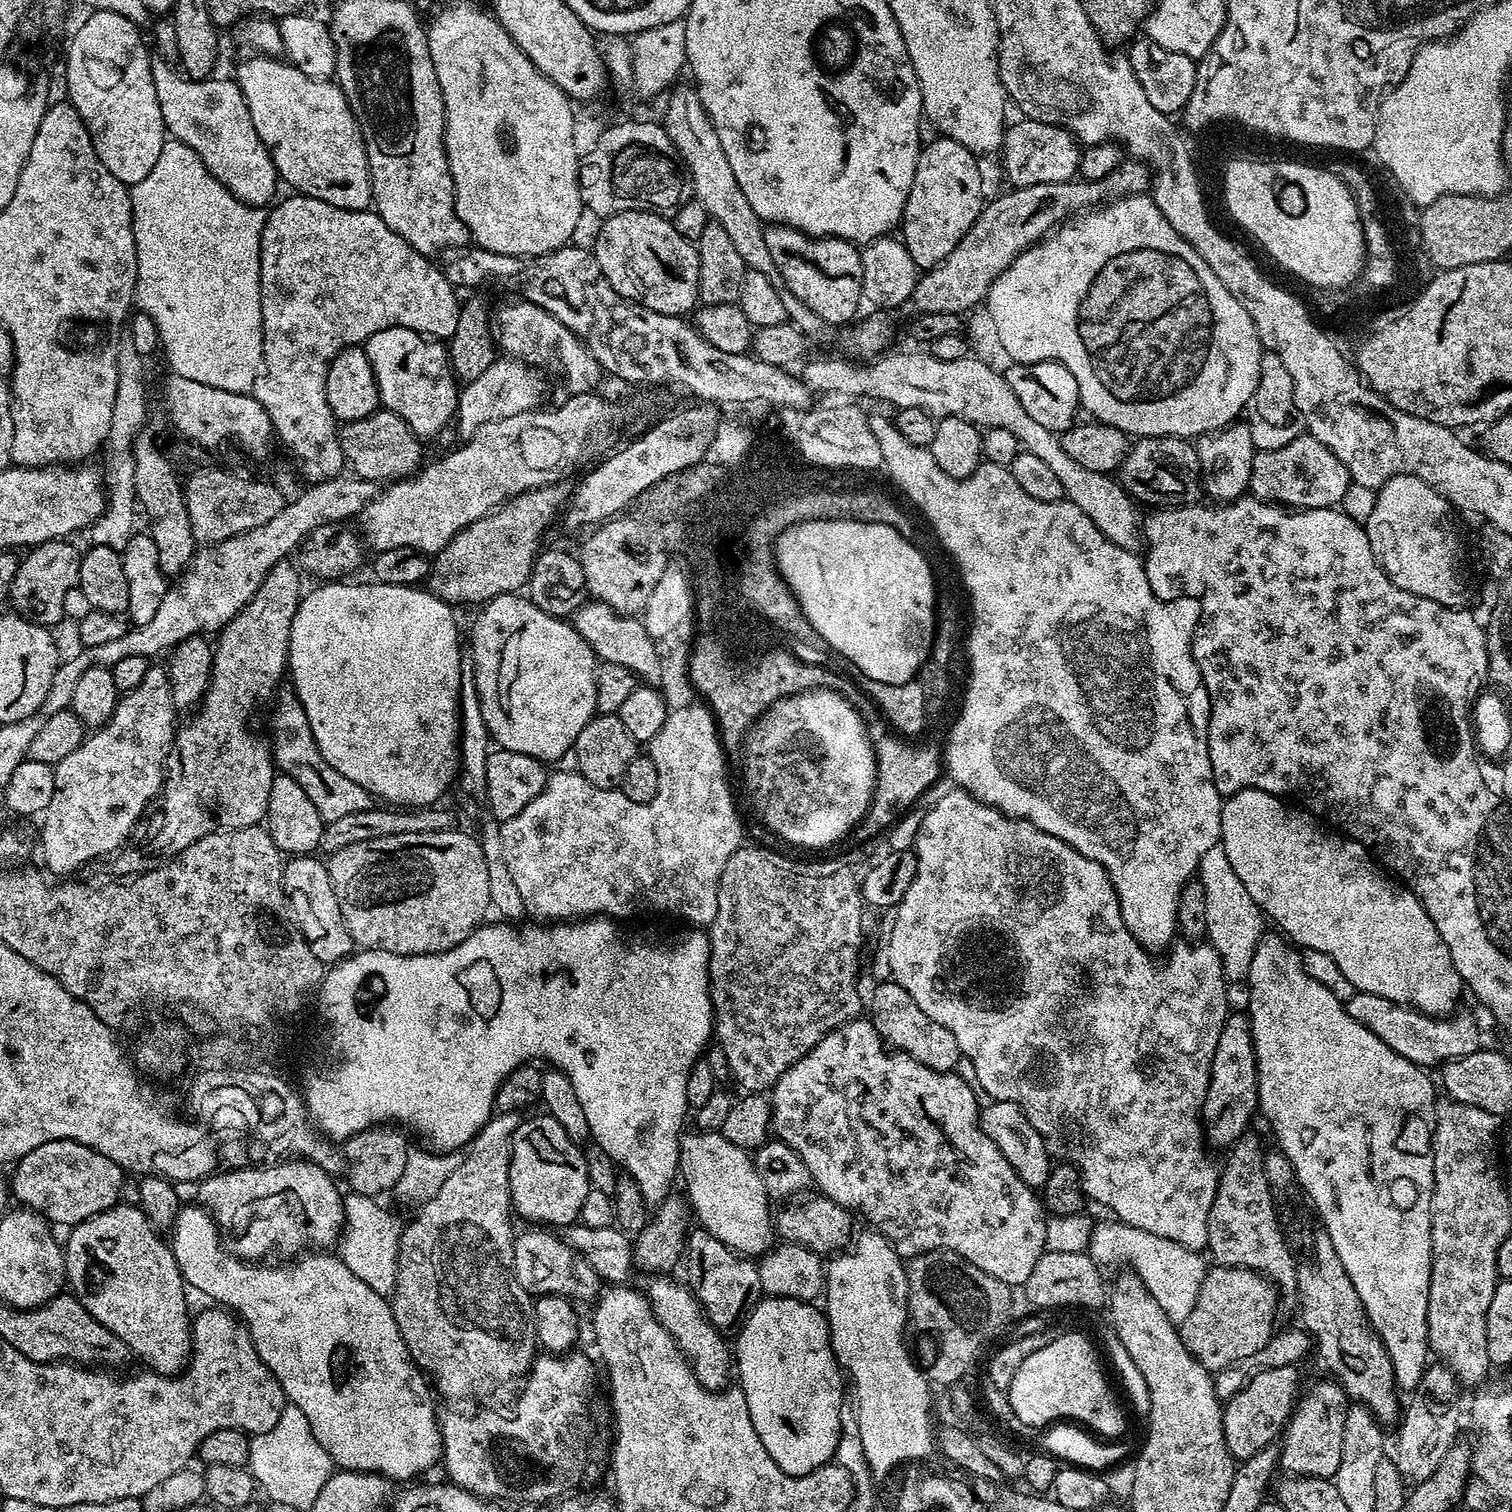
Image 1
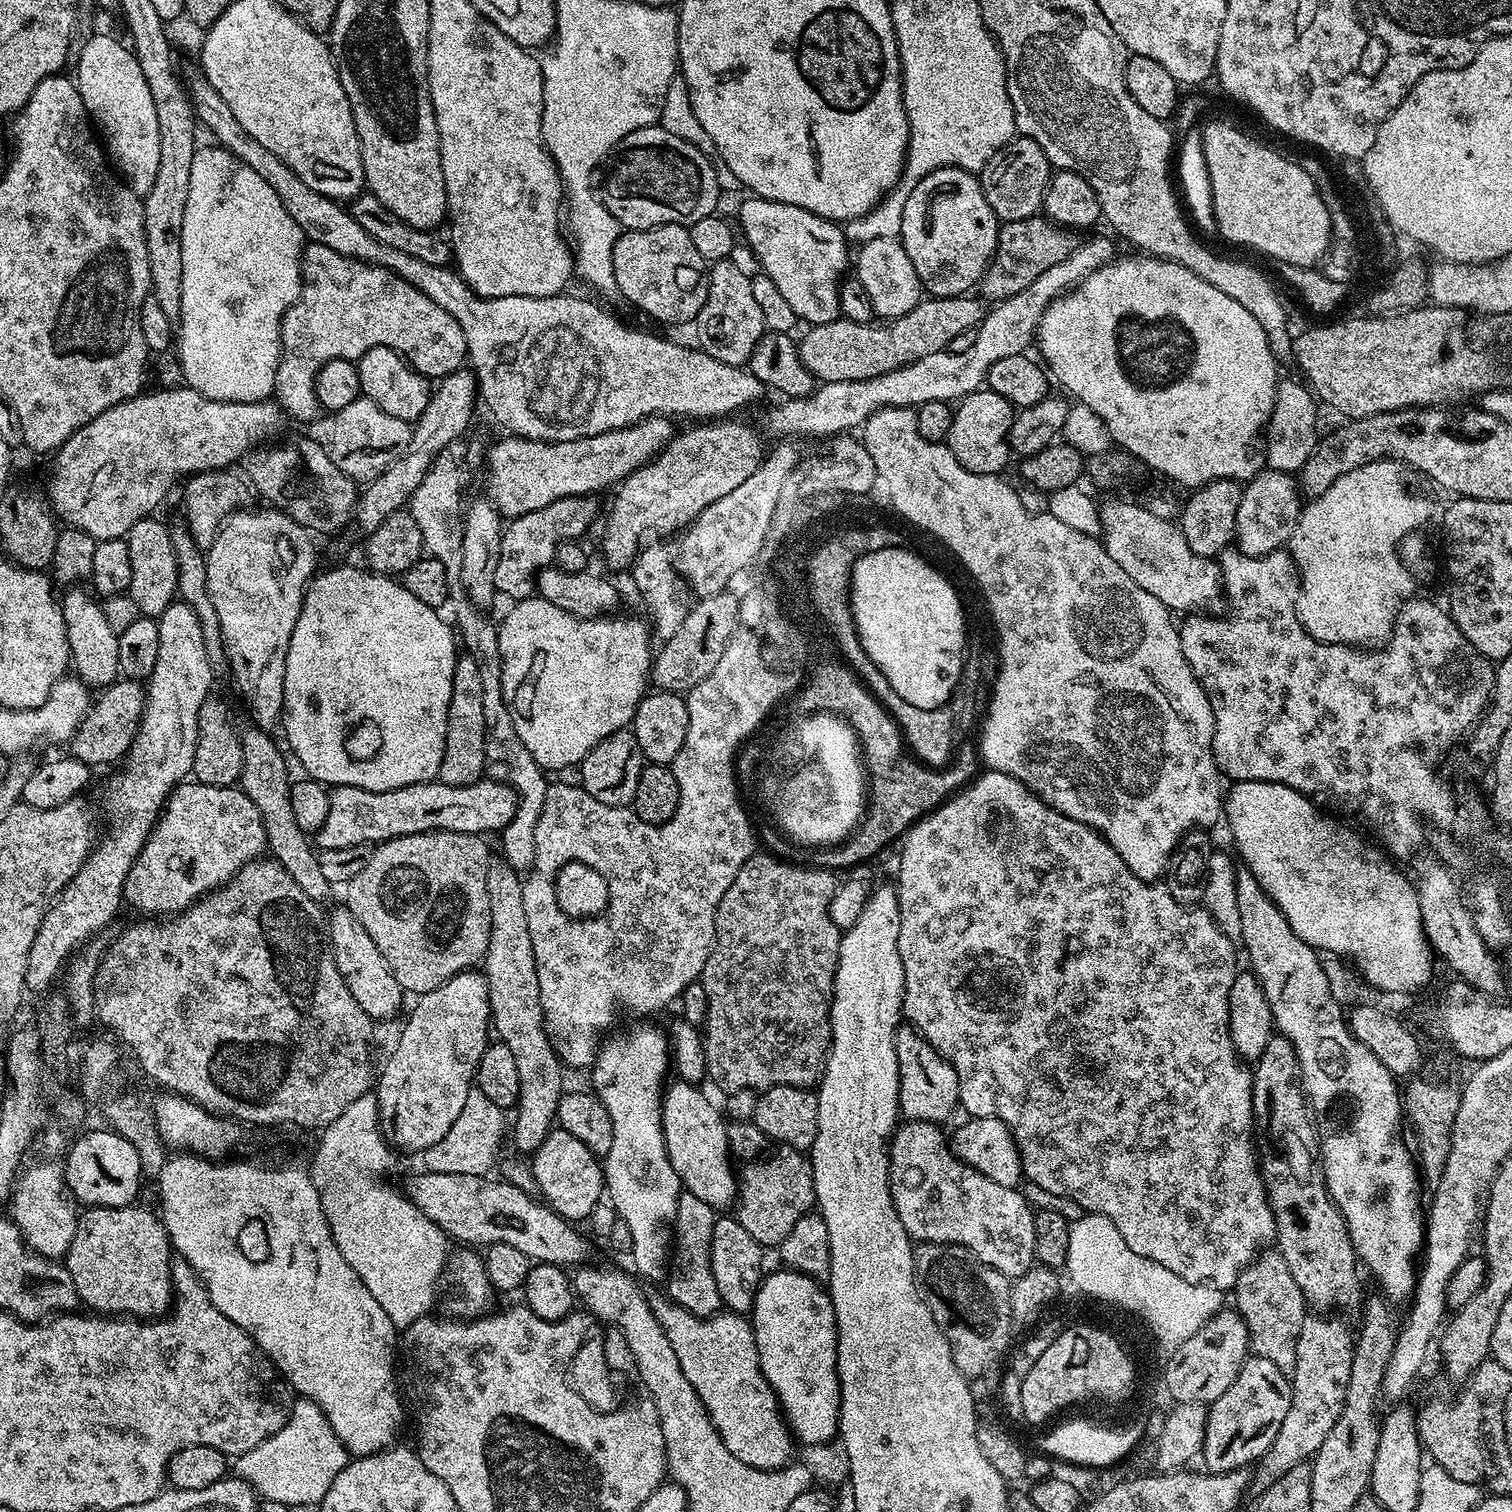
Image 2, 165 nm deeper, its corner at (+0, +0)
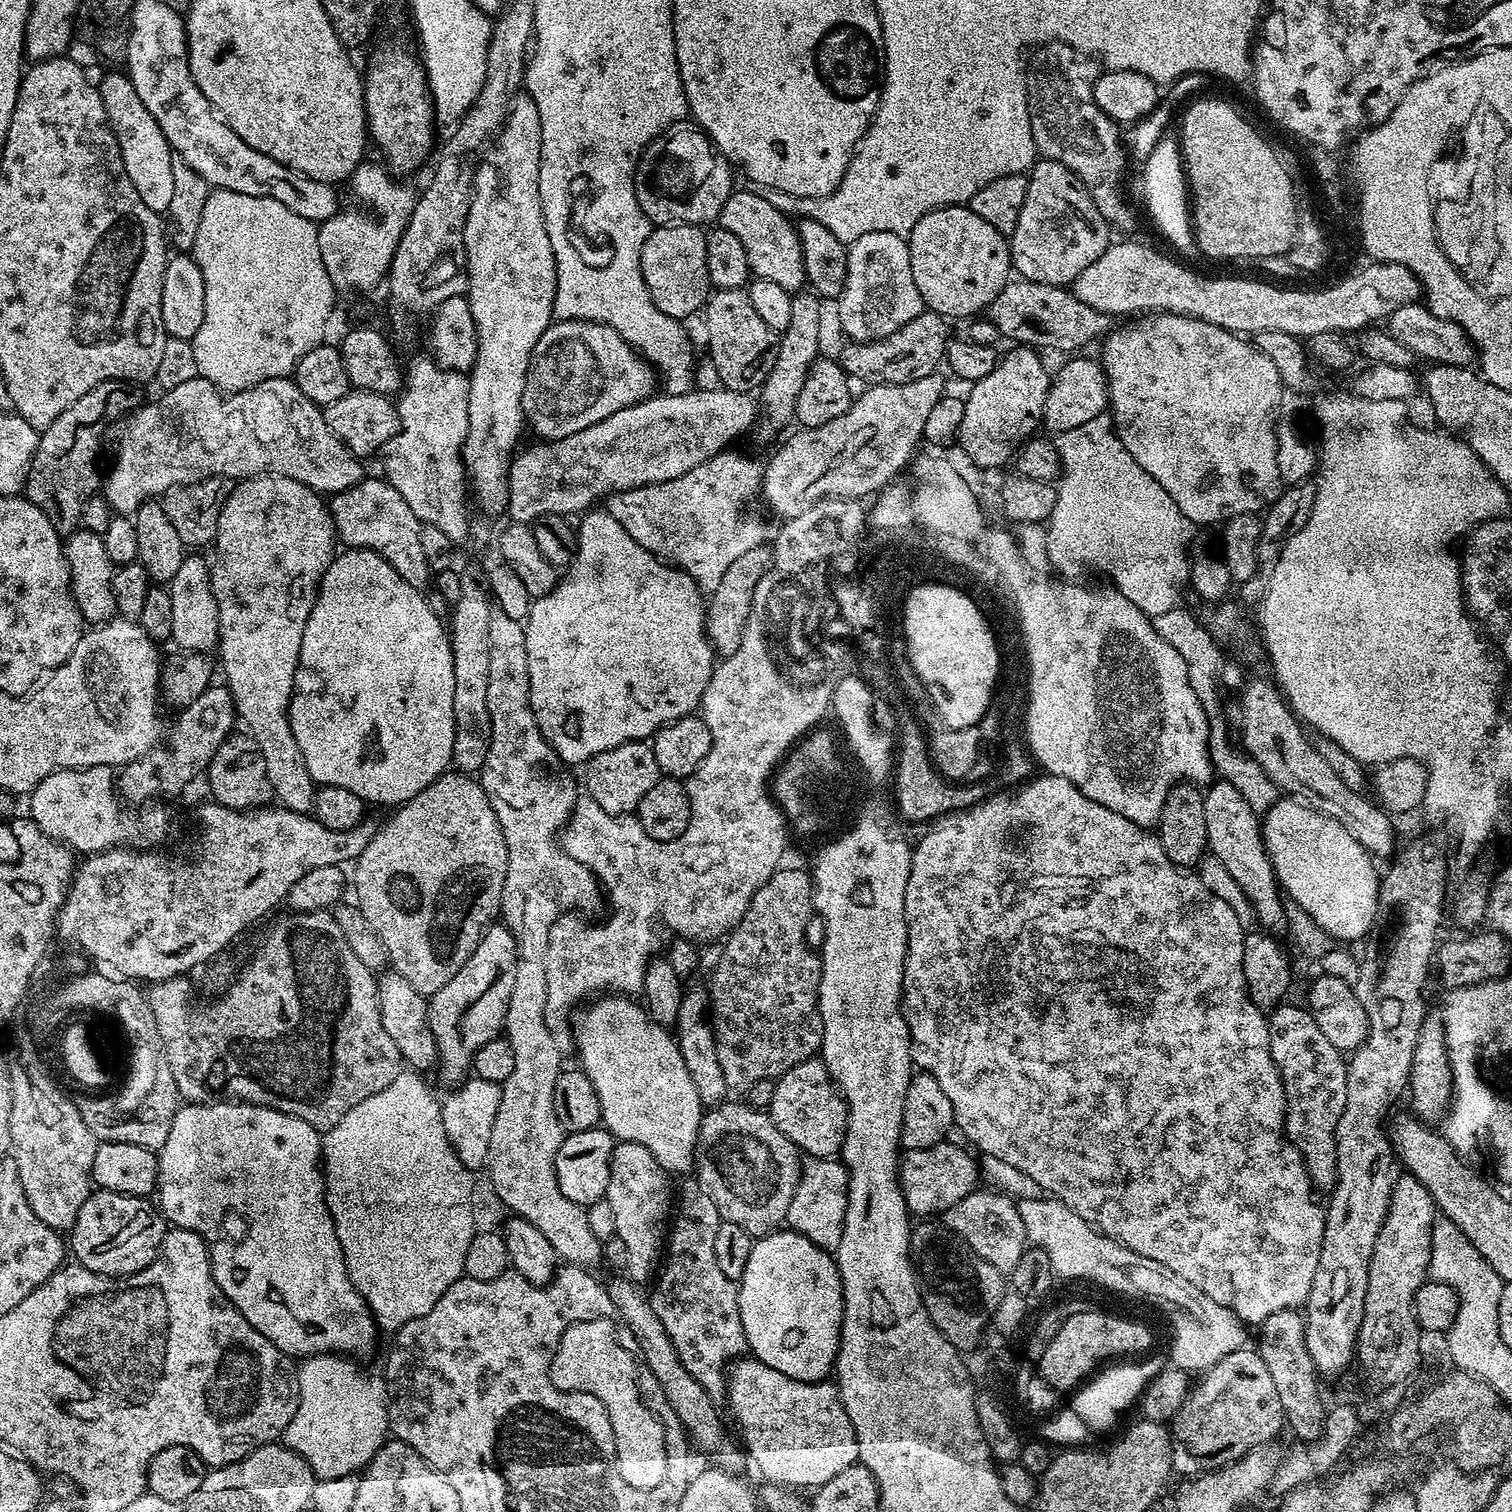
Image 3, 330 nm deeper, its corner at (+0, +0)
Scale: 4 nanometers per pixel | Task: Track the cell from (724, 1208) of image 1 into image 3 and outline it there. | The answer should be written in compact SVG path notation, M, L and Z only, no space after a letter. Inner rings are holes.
M604 994L585 1003L572 1013L570 1023L574 1052L580 1055L579 1067L590 1078L590 1082L594 1082L594 1090L598 1094L603 1127L617 1141L646 1146L646 1150L654 1154L665 1172L675 1174L687 1168L689 1171L696 1155L702 1105L698 1090L694 1090L694 1082L690 1082L686 1062L682 1062L675 1035L649 1018L648 1011L635 999L623 994Z

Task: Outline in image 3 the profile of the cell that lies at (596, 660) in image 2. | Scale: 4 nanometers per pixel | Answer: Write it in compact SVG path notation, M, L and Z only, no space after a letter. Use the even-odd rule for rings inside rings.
M589 510L579 517L580 528L575 529L576 533L576 554L571 564L568 565L566 571L563 573L562 579L557 583L556 587L553 588L550 594L545 596L537 596L531 601L528 610L528 619L523 621L524 633L526 634L526 662L528 663L528 689L530 690L530 706L532 707L532 713L534 718L538 722L538 730L544 736L546 742L550 747L554 749L560 756L560 759L564 761L565 765L573 766L572 764L583 765L589 760L593 760L598 754L602 754L606 750L614 750L614 746L622 746L623 744L629 744L635 740L644 742L649 738L656 735L658 731L664 724L672 724L676 720L682 719L684 716L691 716L700 707L700 699L702 694L706 690L706 686L710 682L712 677L712 670L714 667L714 649L712 643L708 640L708 634L704 631L704 617L706 615L706 600L705 597L699 590L699 586L696 582L691 579L683 571L683 569L678 567L673 567L670 563L665 563L660 558L653 556L651 553L647 552L638 546L637 542L634 542L633 538L630 538L630 534L626 534L626 530L622 528L614 520L614 518L608 516L603 511L600 510Z

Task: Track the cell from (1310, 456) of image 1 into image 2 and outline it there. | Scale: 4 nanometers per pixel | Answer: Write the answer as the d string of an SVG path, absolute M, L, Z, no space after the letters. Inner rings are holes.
M1261 470L1243 485L1238 502L1235 547L1248 556L1265 556L1283 549L1292 536L1296 519L1302 511L1302 497L1295 475Z

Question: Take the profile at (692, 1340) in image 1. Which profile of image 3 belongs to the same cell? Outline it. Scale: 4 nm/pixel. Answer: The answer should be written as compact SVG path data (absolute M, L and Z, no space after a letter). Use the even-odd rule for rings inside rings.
M740 1358L727 1369L726 1397L728 1408L740 1427L740 1436L744 1439L743 1451L747 1459L769 1480L769 1485L783 1486L789 1490L815 1490L821 1484L830 1482L836 1474L842 1474L851 1464L859 1461L858 1438L850 1422L850 1414L842 1406L842 1398L835 1383L821 1382L807 1384L766 1366L766 1362L755 1358Z

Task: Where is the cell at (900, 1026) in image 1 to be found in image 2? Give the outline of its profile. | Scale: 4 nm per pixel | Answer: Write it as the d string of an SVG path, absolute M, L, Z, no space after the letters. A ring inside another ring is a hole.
M901 1026L896 1029L896 1053L898 1054L898 1074L900 1075L900 1111L905 1121L930 1120L933 1122L944 1122L944 1119L946 1119L952 1111L957 1111L960 1102L960 1083L958 1082L958 1074L954 1070L951 1060L941 1056L935 1048L930 1046L928 1039L921 1036L919 1031L911 1026Z

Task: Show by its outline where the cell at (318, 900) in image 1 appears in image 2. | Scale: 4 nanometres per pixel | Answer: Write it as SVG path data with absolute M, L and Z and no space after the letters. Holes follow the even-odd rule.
M340 906L326 916L328 943L332 945L334 962L350 990L354 994L354 1002L362 1006L362 1010L373 1021L388 1020L400 1008L400 1003L406 999L406 993L396 981L396 975L390 970L386 958L382 958L382 950L374 946L374 938L366 934L366 926L357 924L352 911L346 906Z

